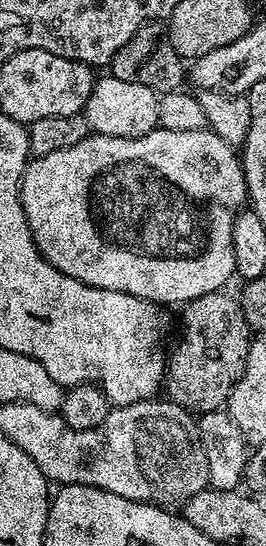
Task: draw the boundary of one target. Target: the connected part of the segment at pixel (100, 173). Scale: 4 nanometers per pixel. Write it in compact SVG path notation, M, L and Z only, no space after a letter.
M157 127L140 138L112 138L97 134L85 136L80 142L76 142L76 146L67 146L65 150L55 150L53 154L33 157L26 165L22 183L18 185L18 197L22 200L22 209L32 230L32 238L44 259L66 276L76 278L93 288L127 292L141 300L150 300L163 306L185 306L204 294L223 291L227 287L225 284L230 279L235 279L232 230L234 220L248 200L246 179L242 173L239 153L207 127L200 130L168 130Z

